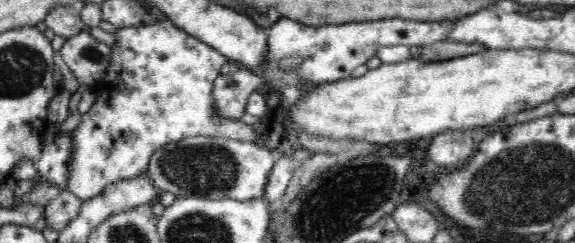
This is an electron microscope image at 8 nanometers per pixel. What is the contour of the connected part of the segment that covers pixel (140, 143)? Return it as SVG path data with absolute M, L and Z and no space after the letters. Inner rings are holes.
M171 20L118 29L117 43L105 74L91 86L94 93L91 109L82 114L81 122L72 130L73 153L66 184L74 196L89 200L121 180L135 179L146 171L154 150L191 136L219 137L268 149L263 143L257 143L259 136L253 126L219 112L211 93L214 93L214 81L221 75L219 70L229 60L213 46L201 42Z

